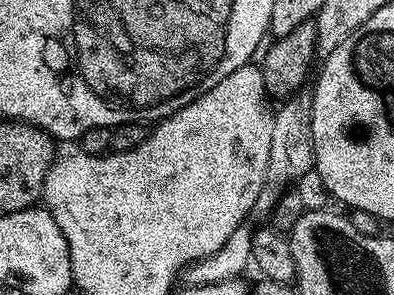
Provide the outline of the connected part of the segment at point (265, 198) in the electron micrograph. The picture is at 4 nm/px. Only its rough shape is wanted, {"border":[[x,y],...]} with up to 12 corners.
{"border":[[312,94],[274,113],[268,180],[251,220],[264,223],[282,194],[313,172]]}

